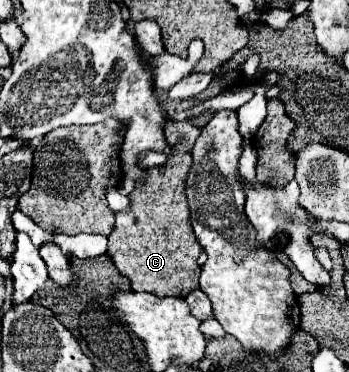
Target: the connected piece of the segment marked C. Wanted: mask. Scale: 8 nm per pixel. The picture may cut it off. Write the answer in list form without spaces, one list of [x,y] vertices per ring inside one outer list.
[[[179,139],[173,147],[169,147],[167,153],[167,163],[165,171],[161,173],[159,167],[149,169],[145,187],[137,187],[131,191],[129,199],[133,207],[127,213],[117,213],[115,215],[115,229],[109,235],[109,249],[107,255],[115,263],[115,267],[131,279],[131,289],[133,291],[145,291],[145,293],[155,293],[161,297],[185,297],[189,291],[199,287],[199,275],[201,267],[197,265],[199,255],[203,253],[203,247],[199,245],[195,231],[191,227],[191,213],[189,213],[189,203],[185,195],[185,179],[191,169],[191,153],[187,153],[187,143]]]

